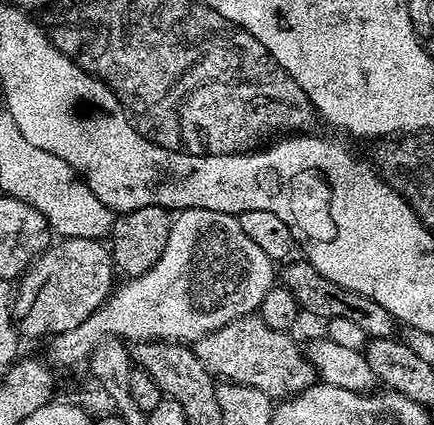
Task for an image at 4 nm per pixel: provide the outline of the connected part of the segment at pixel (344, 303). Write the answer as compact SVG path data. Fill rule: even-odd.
M305 260L294 261L287 261L281 267L280 282L296 296L299 307L305 313L307 310L308 313L322 318L321 320L332 318L352 320L355 324L360 324L360 328L364 328L364 332L370 338L395 337L394 326L396 327L396 320L388 312L388 308L380 308L380 304L376 304L376 300L360 296L360 292L352 292L352 288L344 288L340 284L336 284L336 280L328 280L324 276L320 276L320 272L316 272L316 268L311 262Z

